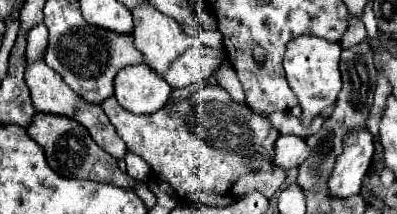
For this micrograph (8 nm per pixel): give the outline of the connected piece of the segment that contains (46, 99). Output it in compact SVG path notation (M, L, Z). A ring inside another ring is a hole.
M39 58L39 60L35 60L35 62L29 62L25 76L27 76L27 86L29 86L29 90L31 90L33 106L37 108L37 112L63 114L63 116L69 116L69 118L81 122L81 124L89 130L91 138L93 138L107 154L111 154L111 156L117 158L117 160L119 160L119 158L125 158L127 146L121 142L121 138L119 138L119 134L115 132L115 128L107 122L107 116L103 114L103 108L101 108L101 106L95 106L95 104L87 104L83 98L79 98L79 96L63 82L63 78L61 78L55 70L51 70L51 68L45 64L43 58Z

